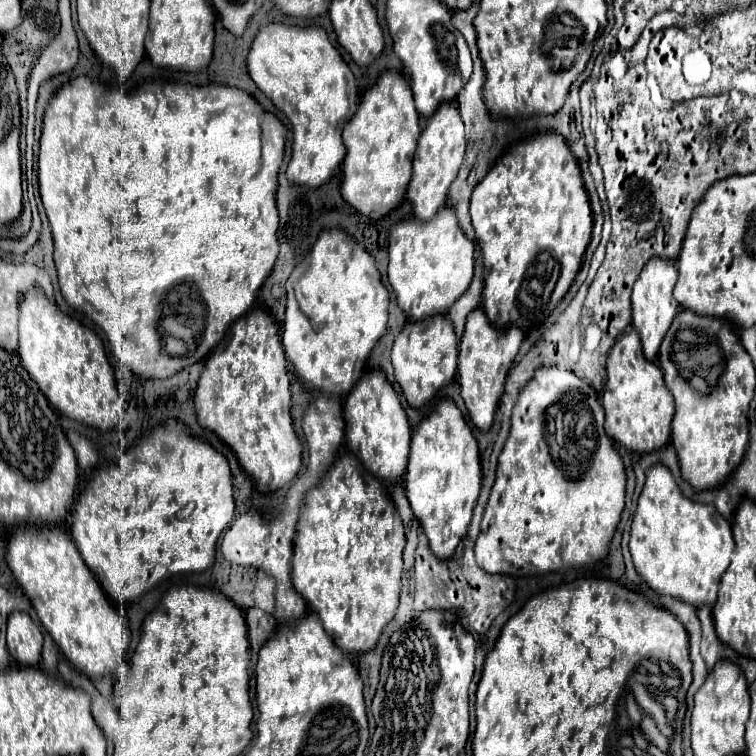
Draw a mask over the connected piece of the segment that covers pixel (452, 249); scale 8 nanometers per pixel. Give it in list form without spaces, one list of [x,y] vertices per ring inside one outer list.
[[[443,205],[441,211],[431,221],[419,221],[417,217],[399,221],[389,231],[389,283],[397,295],[399,307],[405,311],[407,317],[421,321],[427,315],[433,313],[445,313],[457,299],[463,295],[473,279],[473,243],[465,237],[465,233],[459,227],[457,213],[451,205]]]

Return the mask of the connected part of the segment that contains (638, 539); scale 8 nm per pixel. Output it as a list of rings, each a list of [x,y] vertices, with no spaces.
[[[663,463],[647,471],[631,523],[629,549],[637,573],[653,591],[693,605],[713,605],[717,599],[717,583],[729,565],[733,547],[731,523],[711,503],[687,499]]]

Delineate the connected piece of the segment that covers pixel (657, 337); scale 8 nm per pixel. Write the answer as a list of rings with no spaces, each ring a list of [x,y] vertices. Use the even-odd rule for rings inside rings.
[[[655,257],[649,259],[649,263],[641,269],[641,275],[637,277],[635,285],[633,285],[633,295],[631,295],[631,305],[633,305],[633,327],[641,337],[641,345],[643,345],[643,353],[647,359],[655,359],[661,339],[665,335],[665,331],[669,329],[673,315],[677,315],[679,311],[679,303],[673,299],[673,283],[677,281],[677,265],[673,259],[667,257]]]

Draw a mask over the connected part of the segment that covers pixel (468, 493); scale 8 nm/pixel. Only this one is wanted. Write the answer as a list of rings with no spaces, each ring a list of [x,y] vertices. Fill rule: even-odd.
[[[443,399],[437,409],[419,423],[411,437],[411,453],[405,471],[405,491],[415,517],[421,521],[431,551],[449,559],[467,531],[481,489],[479,447],[461,409],[453,399]]]

